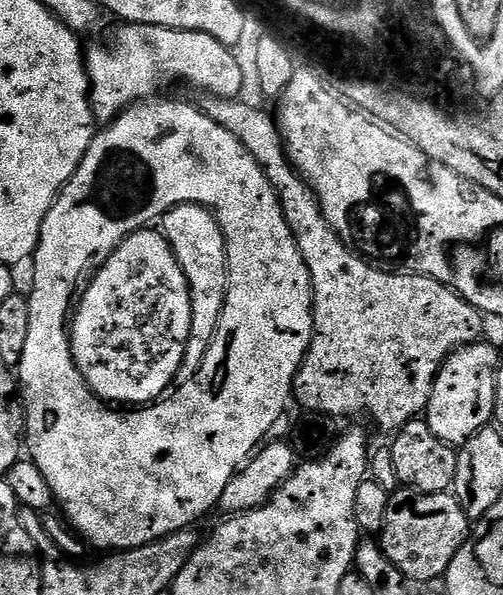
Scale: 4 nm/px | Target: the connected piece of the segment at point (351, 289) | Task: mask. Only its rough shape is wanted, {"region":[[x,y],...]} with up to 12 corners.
{"region":[[193,105],[276,191],[310,272],[293,400],[403,429],[483,314],[341,241],[278,122]]}

